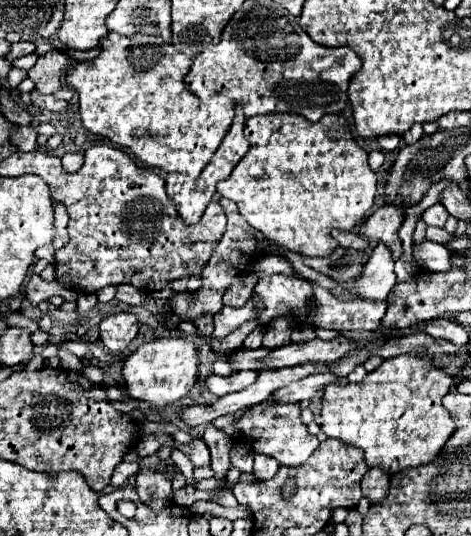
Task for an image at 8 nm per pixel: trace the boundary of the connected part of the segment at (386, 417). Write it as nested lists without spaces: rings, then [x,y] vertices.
[[[397,355],[379,369],[367,373],[361,383],[329,383],[323,395],[321,431],[365,453],[367,467],[379,467],[389,475],[405,467],[419,467],[439,457],[455,431],[441,399],[455,387],[455,379],[433,367],[427,359]]]

